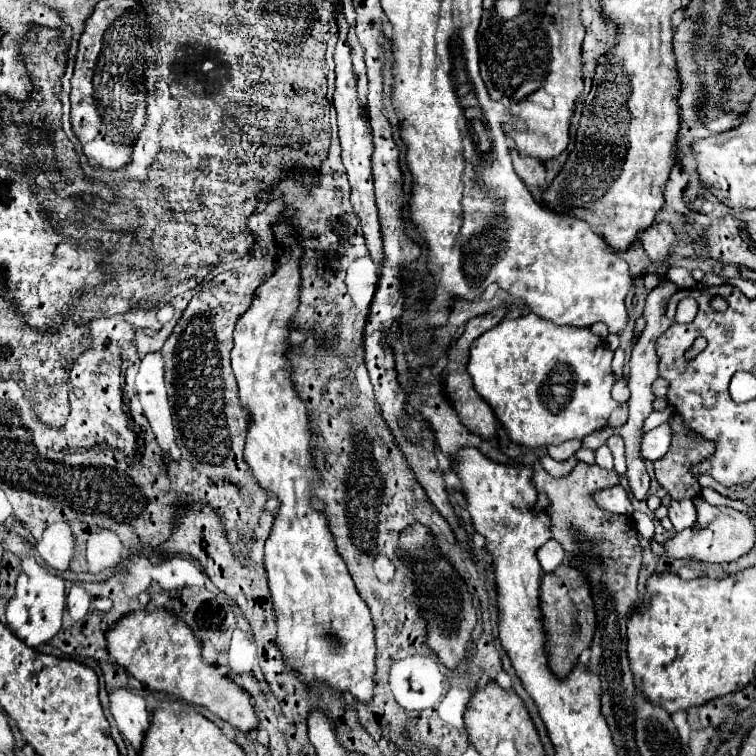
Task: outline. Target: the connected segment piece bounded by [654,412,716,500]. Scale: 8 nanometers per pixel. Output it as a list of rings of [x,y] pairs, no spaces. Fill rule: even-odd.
[[[672,414],[670,416],[670,426],[672,426],[672,446],[668,450],[668,454],[660,460],[654,462],[654,474],[656,474],[656,480],[662,484],[662,488],[674,498],[674,500],[684,500],[684,498],[690,498],[692,500],[692,486],[700,486],[696,482],[696,476],[692,474],[692,468],[694,464],[710,458],[714,452],[716,452],[716,444],[712,440],[706,440],[698,434],[694,434],[692,430],[688,430],[688,426],[684,424],[684,420],[680,418],[680,414]]]

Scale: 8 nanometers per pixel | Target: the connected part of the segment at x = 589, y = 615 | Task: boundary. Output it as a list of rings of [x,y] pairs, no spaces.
[[[556,568],[550,574],[544,574],[540,588],[540,610],[542,624],[546,632],[546,654],[548,666],[558,678],[566,678],[572,668],[578,664],[578,656],[590,646],[596,626],[594,604],[590,598],[590,590],[584,582],[586,578],[574,568]]]

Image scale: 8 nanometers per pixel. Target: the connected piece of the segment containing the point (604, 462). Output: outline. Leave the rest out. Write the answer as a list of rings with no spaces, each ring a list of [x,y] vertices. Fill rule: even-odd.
[[[606,444],[596,450],[596,464],[602,466],[602,468],[608,468],[608,470],[614,468],[614,464],[612,464],[612,452],[610,452],[610,448]]]

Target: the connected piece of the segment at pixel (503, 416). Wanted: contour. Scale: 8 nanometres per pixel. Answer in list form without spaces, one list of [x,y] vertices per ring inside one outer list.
[[[530,312],[520,318],[504,318],[500,324],[478,336],[470,346],[468,374],[472,376],[476,392],[492,406],[512,442],[528,448],[546,448],[574,438],[582,440],[584,436],[604,428],[610,414],[622,406],[610,396],[614,384],[610,364],[612,350],[604,346],[590,328],[556,326]]]

